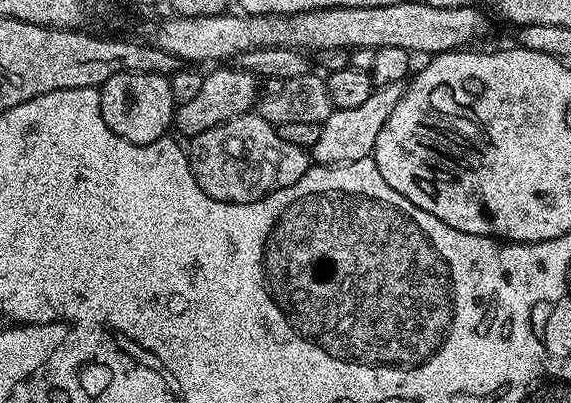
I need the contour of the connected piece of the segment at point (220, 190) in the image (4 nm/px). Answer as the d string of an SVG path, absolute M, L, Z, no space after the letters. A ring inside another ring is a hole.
M257 112L241 114L238 118L228 120L219 126L208 128L208 132L200 132L189 143L188 161L200 188L221 202L255 202L271 190L279 190L288 184L296 184L300 176L310 169L312 158L307 151L296 148L296 144L288 144L288 140L280 140L276 127L268 120L262 119Z

